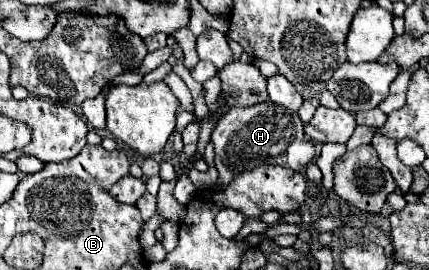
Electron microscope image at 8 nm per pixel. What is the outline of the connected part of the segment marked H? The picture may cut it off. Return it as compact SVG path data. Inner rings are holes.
M265 101L253 107L231 107L215 125L211 133L211 143L215 147L215 167L221 177L229 181L229 175L249 171L259 165L283 165L297 173L315 157L313 141L305 139L303 121L291 109L283 109L273 101Z

